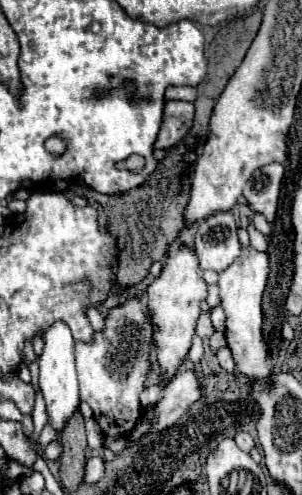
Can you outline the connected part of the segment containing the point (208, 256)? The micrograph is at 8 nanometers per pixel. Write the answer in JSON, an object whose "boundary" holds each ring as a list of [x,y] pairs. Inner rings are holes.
{"boundary":[[[221,212],[205,218],[197,228],[195,252],[203,270],[223,272],[231,266],[241,252],[235,216],[231,212]]]}

